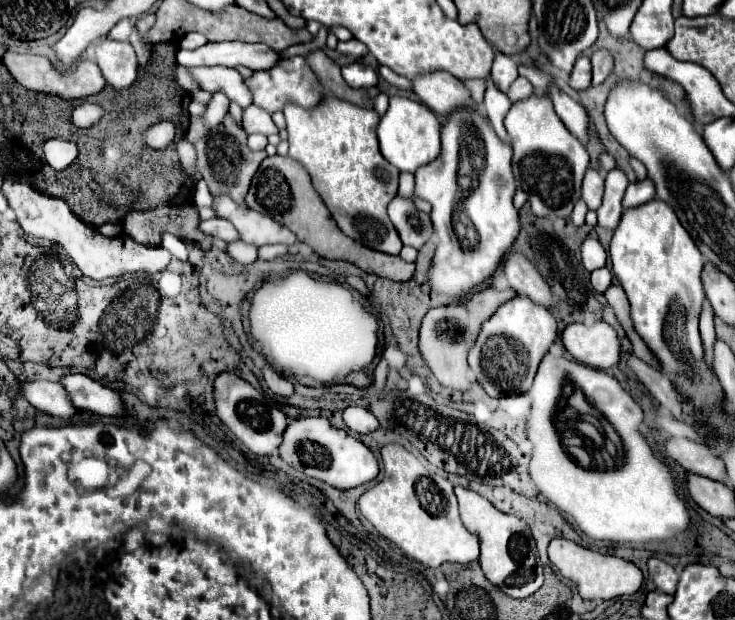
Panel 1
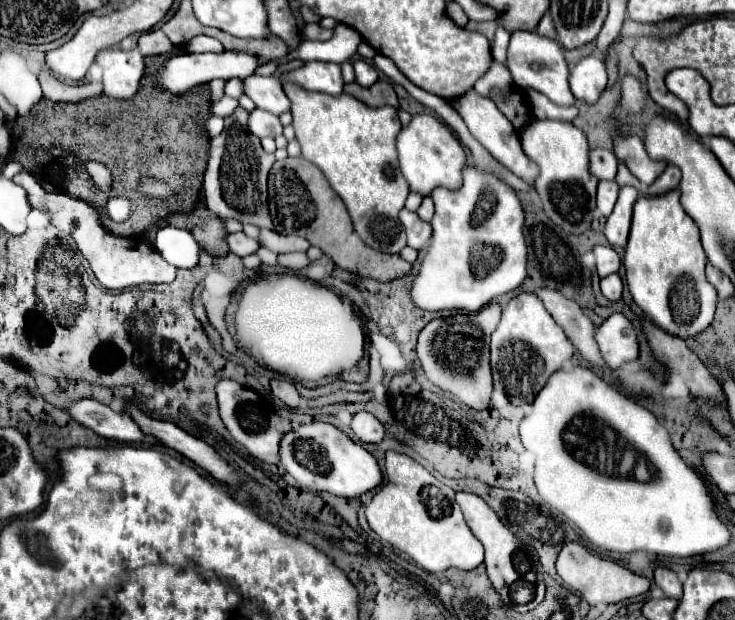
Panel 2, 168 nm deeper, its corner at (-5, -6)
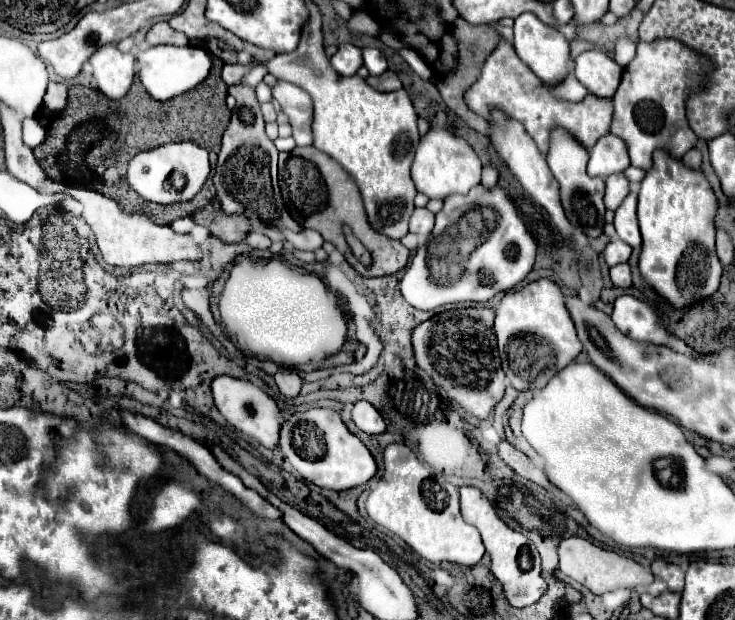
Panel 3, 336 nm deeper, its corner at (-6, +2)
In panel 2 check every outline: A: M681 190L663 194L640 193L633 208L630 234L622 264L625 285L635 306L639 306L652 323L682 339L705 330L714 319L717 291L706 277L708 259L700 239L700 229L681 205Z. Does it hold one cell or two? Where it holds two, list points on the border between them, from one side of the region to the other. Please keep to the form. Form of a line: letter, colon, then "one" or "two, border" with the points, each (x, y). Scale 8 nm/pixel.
A: one

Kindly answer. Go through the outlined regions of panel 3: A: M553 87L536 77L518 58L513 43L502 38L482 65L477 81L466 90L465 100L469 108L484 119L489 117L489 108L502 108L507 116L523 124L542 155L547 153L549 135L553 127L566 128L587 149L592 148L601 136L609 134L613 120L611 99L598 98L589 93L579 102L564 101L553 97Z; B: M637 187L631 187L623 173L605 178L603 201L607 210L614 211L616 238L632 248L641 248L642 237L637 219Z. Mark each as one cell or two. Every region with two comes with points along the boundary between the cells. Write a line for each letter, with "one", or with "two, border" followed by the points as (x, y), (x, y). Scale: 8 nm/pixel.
A: one
B: two, border (632, 188), (622, 200), (614, 211)

